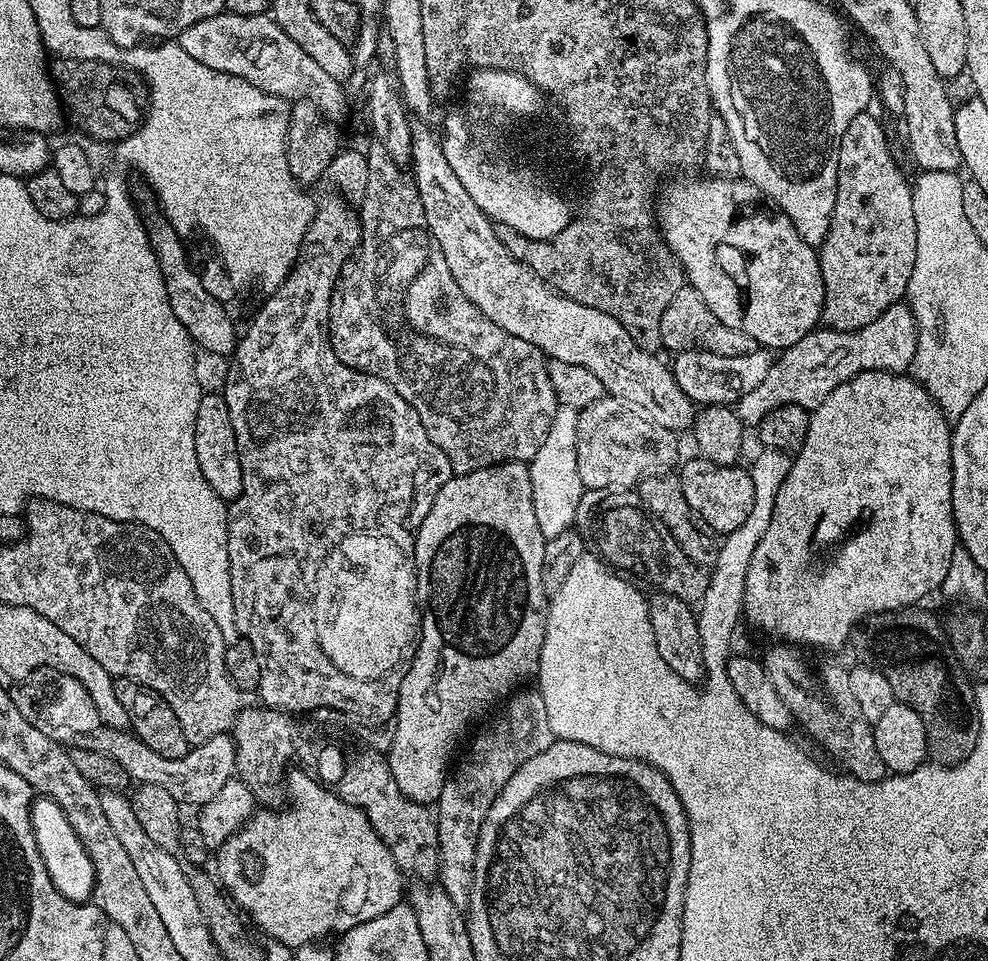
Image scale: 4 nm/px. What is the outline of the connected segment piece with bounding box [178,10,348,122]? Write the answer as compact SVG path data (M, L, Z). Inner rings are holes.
M225 10L182 30L178 43L190 58L202 62L202 66L242 78L250 82L250 86L258 86L258 90L289 102L309 100L328 120L340 122L348 112L345 85L330 78L282 26L272 21L271 15L243 16Z

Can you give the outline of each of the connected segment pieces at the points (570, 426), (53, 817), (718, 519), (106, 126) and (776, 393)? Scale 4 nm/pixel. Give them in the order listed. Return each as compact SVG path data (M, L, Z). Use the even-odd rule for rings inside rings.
M557 405L555 418L538 453L529 463L531 470L534 514L538 528L546 540L557 537L573 527L577 506L584 491L578 475L577 432L579 409Z
M37 797L31 808L31 828L34 830L36 848L47 868L51 887L70 901L87 903L92 897L93 887L96 884L93 863L90 862L85 847L70 826L62 808L48 797Z
M703 458L695 459L681 463L678 468L680 477L684 479L684 493L686 502L690 502L690 510L701 516L713 533L727 534L738 530L750 515L750 506L754 506L751 471L736 464L715 464Z
M60 58L55 61L54 76L67 111L69 108L80 119L80 128L86 135L119 142L139 132L150 91L140 73L119 64Z
M904 302L890 306L870 326L862 326L857 332L835 332L833 328L821 327L773 359L770 374L750 394L736 401L736 413L745 426L759 426L762 418L778 406L797 404L811 410L842 382L863 372L907 373L912 367L914 350L918 350L918 326L911 308Z

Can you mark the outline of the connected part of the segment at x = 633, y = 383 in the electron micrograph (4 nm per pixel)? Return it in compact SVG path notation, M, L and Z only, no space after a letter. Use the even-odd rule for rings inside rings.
M428 128L412 129L412 158L410 175L416 182L416 189L422 202L424 222L428 226L428 233L438 242L442 250L442 258L446 258L446 266L450 266L450 274L454 274L454 282L458 282L458 290L494 322L494 326L502 326L506 334L514 334L514 338L522 338L522 342L530 342L539 352L544 353L548 360L558 362L574 362L574 366L586 366L590 374L598 377L602 382L605 393L617 396L626 402L634 402L634 406L642 406L646 414L658 426L669 428L670 431L680 434L682 430L691 429L696 419L697 405L693 404L687 394L678 386L671 367L663 364L659 355L644 352L626 334L622 322L610 318L610 314L602 314L602 310L594 310L594 306L582 306L582 302L574 302L570 298L557 292L545 280L538 278L522 262L515 260L506 250L506 246L498 238L493 221L478 206L474 206L474 198L466 194L462 182L450 170L450 162L446 162L444 145L441 137L436 136Z

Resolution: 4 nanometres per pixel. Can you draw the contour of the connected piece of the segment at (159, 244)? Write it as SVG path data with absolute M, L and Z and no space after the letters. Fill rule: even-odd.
M156 214L156 217L146 224L148 230L148 241L156 251L158 264L162 270L164 285L168 294L168 301L182 326L190 334L193 344L197 349L213 352L216 356L231 357L236 351L238 343L238 328L232 321L232 316L227 312L229 310L226 304L214 298L200 281L199 271L188 265L188 252L184 249L181 233L176 231L173 224L168 223L163 215Z

